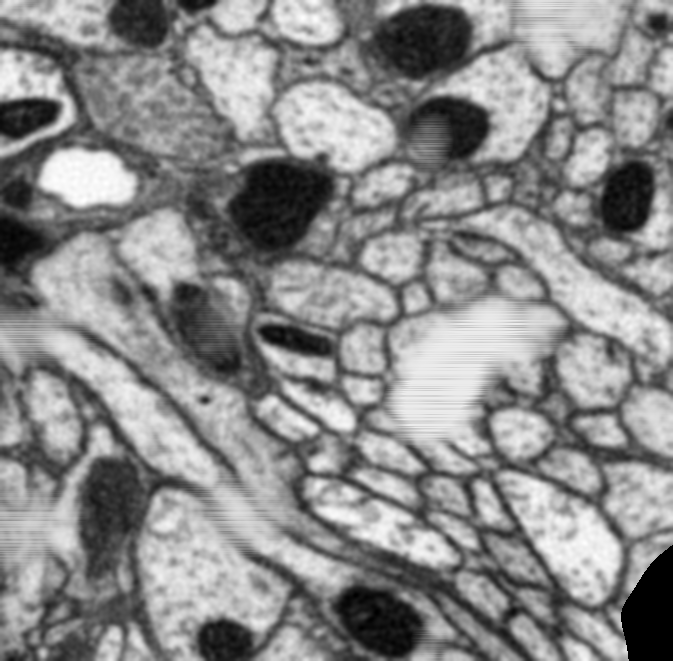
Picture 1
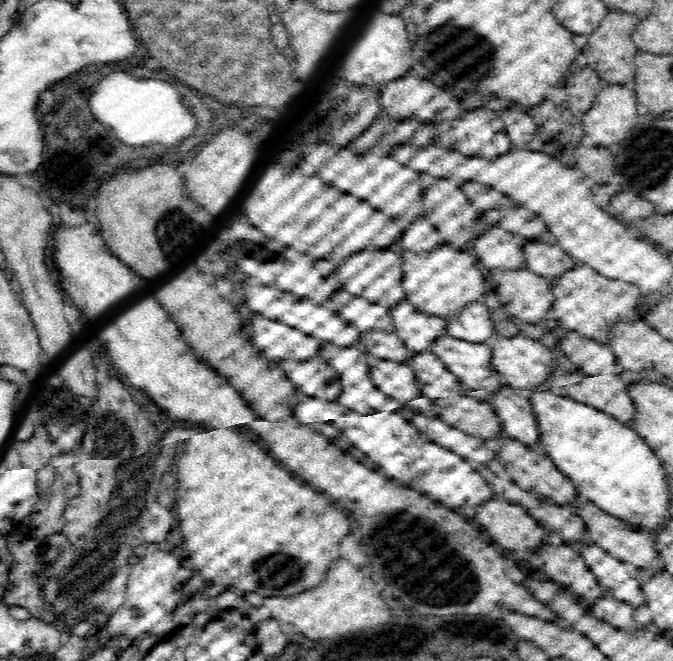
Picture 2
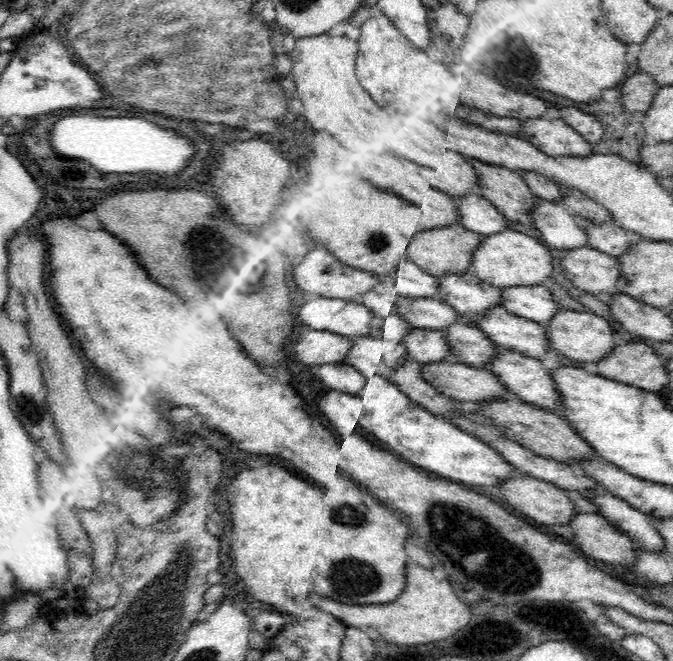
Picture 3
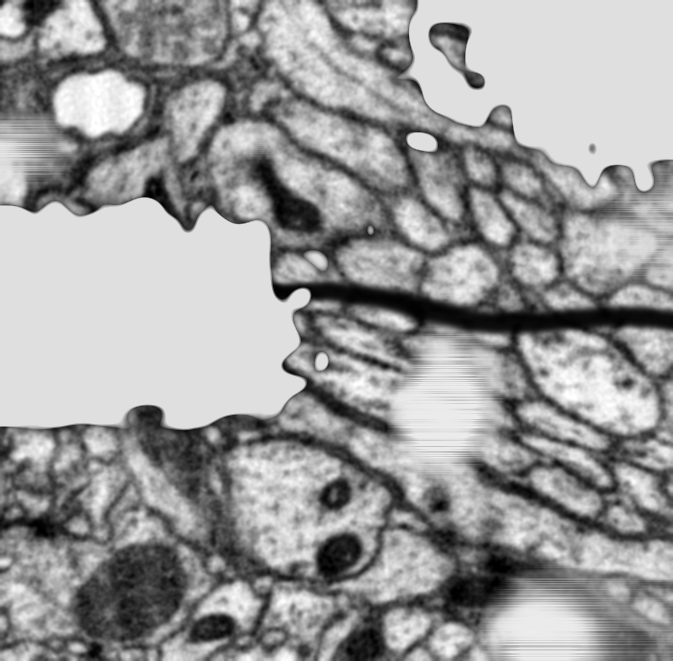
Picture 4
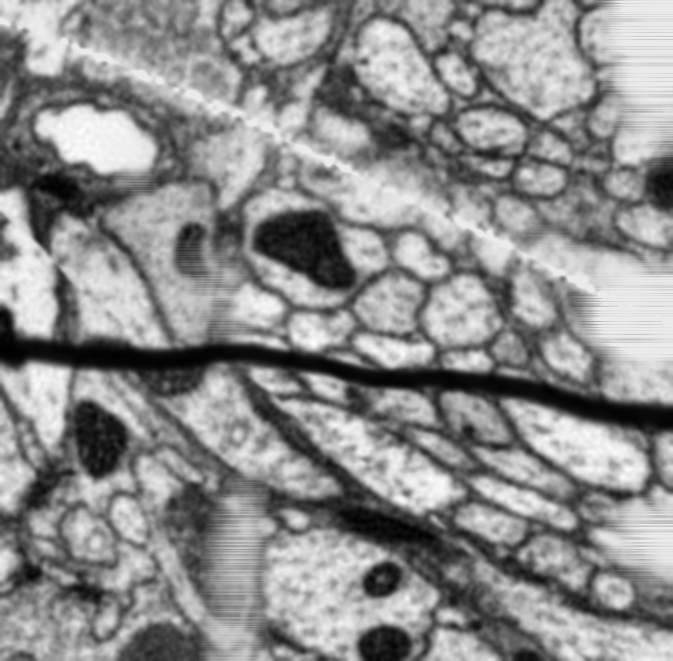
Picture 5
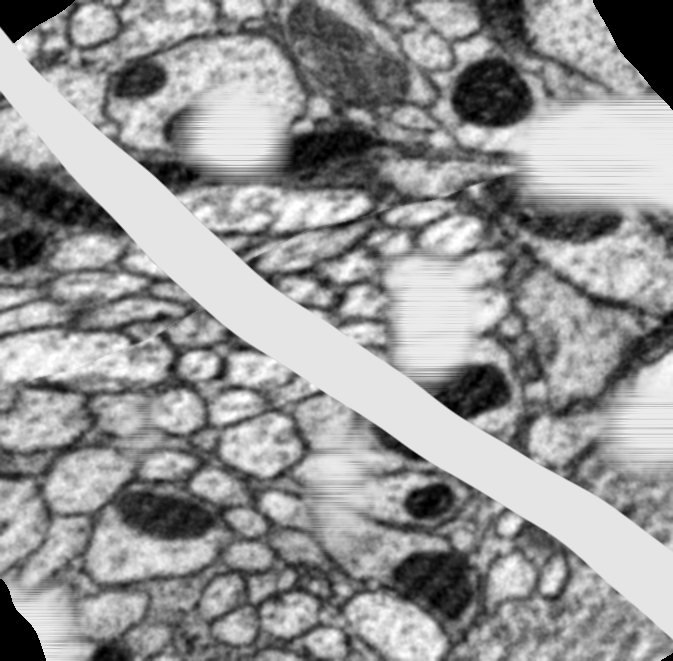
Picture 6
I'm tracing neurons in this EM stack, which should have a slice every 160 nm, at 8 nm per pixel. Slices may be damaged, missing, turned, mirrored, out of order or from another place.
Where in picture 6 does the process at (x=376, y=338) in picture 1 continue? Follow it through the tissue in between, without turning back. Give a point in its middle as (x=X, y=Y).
(x=323, y=421)

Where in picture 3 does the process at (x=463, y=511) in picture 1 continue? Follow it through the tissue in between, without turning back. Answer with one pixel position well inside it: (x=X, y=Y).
(x=469, y=385)

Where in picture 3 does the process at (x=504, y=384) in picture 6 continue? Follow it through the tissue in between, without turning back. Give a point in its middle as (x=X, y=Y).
(x=364, y=225)

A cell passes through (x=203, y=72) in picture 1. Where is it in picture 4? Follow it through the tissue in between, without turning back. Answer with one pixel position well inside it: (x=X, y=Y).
(x=296, y=33)

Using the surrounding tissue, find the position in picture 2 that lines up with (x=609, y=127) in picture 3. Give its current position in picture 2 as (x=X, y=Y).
(x=543, y=117)

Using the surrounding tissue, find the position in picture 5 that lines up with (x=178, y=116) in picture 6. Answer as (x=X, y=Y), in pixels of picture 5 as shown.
(x=390, y=593)

